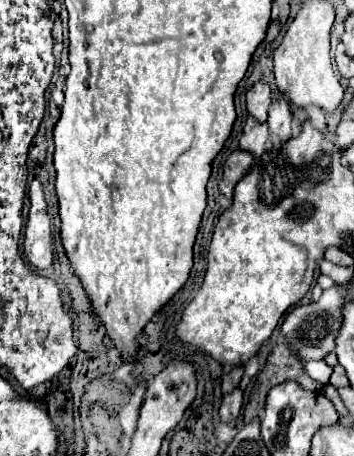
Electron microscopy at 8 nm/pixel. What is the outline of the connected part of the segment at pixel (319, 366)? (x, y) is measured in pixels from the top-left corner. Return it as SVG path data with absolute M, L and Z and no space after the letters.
M308 361L308 363L304 363L304 369L314 381L318 381L322 385L326 385L332 375L332 367L326 365L324 361Z

